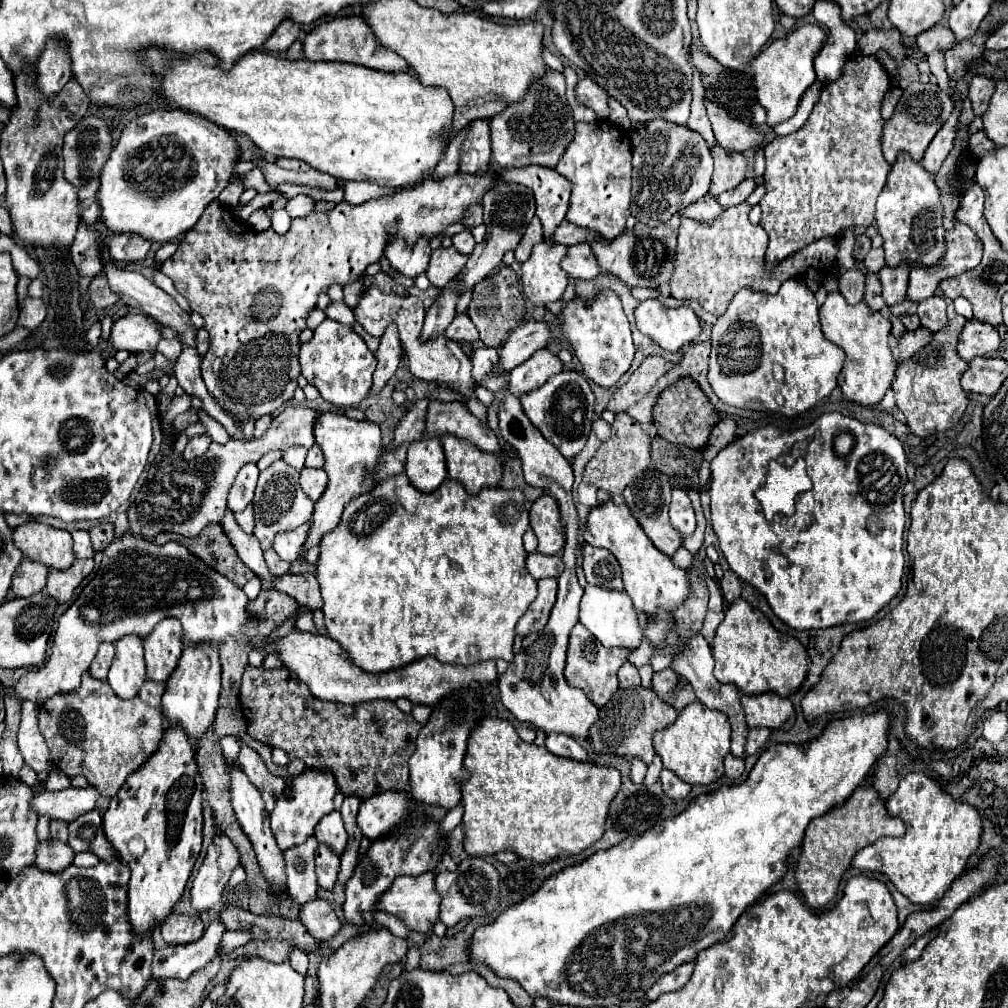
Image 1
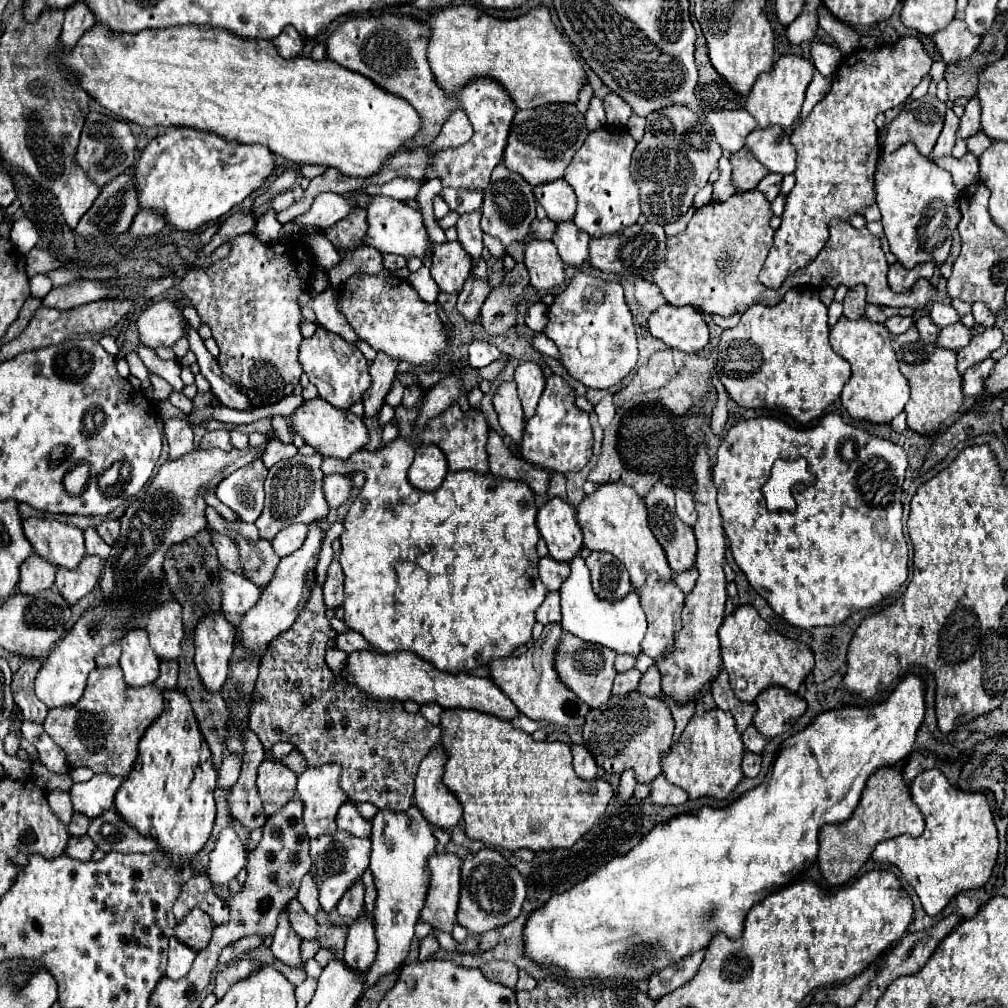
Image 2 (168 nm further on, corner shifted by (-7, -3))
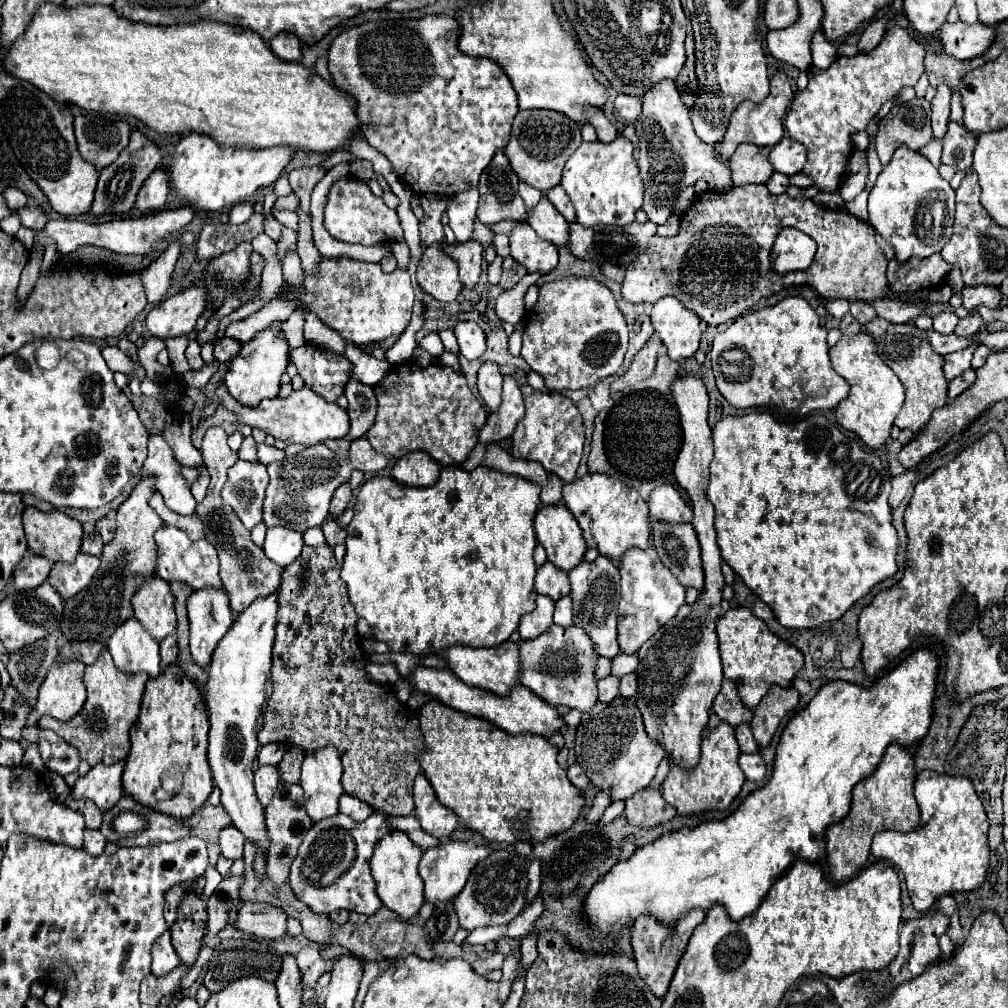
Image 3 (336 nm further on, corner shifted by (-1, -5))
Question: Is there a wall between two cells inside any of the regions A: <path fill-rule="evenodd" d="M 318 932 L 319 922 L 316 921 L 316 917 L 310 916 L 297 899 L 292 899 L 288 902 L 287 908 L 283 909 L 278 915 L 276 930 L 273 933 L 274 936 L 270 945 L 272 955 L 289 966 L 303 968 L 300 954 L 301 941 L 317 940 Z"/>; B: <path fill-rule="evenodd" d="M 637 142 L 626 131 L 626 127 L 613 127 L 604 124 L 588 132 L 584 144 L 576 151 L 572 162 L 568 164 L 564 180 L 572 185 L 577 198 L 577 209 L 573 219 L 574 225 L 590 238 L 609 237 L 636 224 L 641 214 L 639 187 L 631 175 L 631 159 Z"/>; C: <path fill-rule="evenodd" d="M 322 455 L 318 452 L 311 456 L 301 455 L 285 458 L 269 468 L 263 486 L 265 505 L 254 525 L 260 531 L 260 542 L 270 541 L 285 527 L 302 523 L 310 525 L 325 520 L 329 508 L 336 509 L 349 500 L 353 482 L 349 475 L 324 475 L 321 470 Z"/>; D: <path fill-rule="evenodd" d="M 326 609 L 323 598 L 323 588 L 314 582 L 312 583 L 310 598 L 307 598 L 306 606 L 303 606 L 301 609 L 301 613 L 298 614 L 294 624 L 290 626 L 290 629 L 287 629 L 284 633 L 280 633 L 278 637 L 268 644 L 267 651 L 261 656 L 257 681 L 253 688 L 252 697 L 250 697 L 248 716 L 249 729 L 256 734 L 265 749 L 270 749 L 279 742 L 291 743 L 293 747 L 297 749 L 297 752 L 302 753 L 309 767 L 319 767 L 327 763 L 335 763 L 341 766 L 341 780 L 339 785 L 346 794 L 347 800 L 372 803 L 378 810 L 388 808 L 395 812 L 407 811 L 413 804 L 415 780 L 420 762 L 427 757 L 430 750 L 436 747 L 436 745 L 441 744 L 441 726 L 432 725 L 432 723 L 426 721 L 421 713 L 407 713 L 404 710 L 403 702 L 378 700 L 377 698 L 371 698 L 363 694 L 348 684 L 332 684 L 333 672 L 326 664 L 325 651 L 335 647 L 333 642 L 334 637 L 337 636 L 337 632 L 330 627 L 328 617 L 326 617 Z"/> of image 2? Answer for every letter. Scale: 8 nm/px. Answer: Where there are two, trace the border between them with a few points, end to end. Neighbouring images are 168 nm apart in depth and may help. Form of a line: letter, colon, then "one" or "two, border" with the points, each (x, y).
A: two, border (287, 908), (286, 913), (289, 923), (296, 935), (302, 939)
B: one
C: two, border (325, 476), (321, 480), (321, 490), (329, 507)
D: one

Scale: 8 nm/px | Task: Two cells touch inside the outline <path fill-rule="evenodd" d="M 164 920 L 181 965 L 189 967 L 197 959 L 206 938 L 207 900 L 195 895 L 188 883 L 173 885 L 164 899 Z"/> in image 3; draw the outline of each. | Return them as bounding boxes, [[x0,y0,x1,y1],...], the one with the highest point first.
[[164,883,192,929],[168,890,207,967]]

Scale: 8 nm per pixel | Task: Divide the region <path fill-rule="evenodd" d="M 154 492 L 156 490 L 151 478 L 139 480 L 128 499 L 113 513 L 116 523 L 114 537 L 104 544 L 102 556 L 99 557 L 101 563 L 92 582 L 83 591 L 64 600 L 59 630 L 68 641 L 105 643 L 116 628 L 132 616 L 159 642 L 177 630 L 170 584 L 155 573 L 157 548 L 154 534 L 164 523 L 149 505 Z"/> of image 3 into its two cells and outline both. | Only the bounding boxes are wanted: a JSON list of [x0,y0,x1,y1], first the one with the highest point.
[[59,478,164,643],[132,573,177,642]]

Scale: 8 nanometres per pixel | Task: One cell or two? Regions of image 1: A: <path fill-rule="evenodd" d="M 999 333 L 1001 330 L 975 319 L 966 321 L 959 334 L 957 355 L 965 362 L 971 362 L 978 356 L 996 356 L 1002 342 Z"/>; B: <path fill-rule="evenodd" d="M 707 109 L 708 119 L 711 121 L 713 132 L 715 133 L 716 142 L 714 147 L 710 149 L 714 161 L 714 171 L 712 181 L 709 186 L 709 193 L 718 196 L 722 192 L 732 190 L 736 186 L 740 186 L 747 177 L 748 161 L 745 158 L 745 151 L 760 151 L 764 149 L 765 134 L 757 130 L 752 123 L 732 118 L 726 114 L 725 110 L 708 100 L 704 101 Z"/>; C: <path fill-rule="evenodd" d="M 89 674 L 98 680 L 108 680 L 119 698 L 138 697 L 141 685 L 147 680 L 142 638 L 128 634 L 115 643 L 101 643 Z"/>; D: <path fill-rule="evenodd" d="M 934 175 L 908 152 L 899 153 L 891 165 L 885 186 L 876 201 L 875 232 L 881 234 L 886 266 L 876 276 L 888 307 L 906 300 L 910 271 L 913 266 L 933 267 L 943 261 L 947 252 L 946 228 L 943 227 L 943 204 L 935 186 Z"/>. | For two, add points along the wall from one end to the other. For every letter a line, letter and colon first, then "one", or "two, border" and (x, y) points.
A: one
B: two, border (716, 143), (725, 149), (743, 153)
C: two, border (114, 643), (113, 655), (106, 679)
D: two, border (886, 266), (890, 265), (892, 267), (902, 263), (912, 266)

